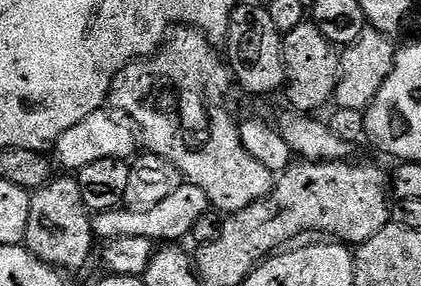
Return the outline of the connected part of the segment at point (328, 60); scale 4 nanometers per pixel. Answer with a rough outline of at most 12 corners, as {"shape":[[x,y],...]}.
{"shape":[[306,21],[284,32],[283,95],[297,113],[331,103],[338,48]]}

